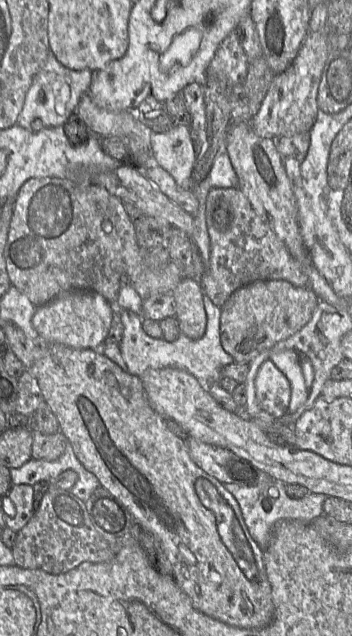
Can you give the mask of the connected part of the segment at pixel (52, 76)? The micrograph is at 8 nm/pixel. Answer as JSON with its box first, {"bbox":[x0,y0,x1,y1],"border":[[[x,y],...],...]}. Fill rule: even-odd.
{"bbox":[17,49,93,130],"border":[[[49,49],[45,65],[33,78],[26,94],[17,124],[31,130],[32,121],[40,119],[44,127],[63,126],[69,116],[75,113],[82,95],[88,93],[93,73],[88,69],[76,71],[63,66]]]}

